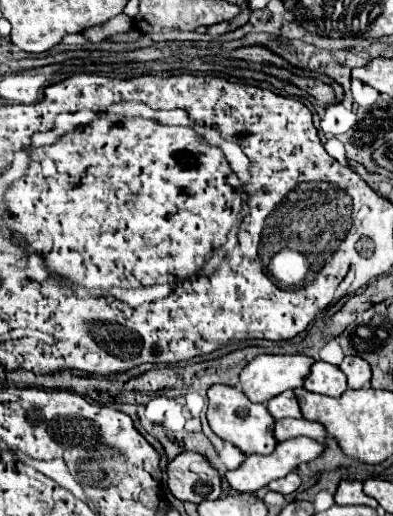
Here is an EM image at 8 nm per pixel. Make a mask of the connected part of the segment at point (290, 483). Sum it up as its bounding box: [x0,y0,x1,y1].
[272,472,300,496]

